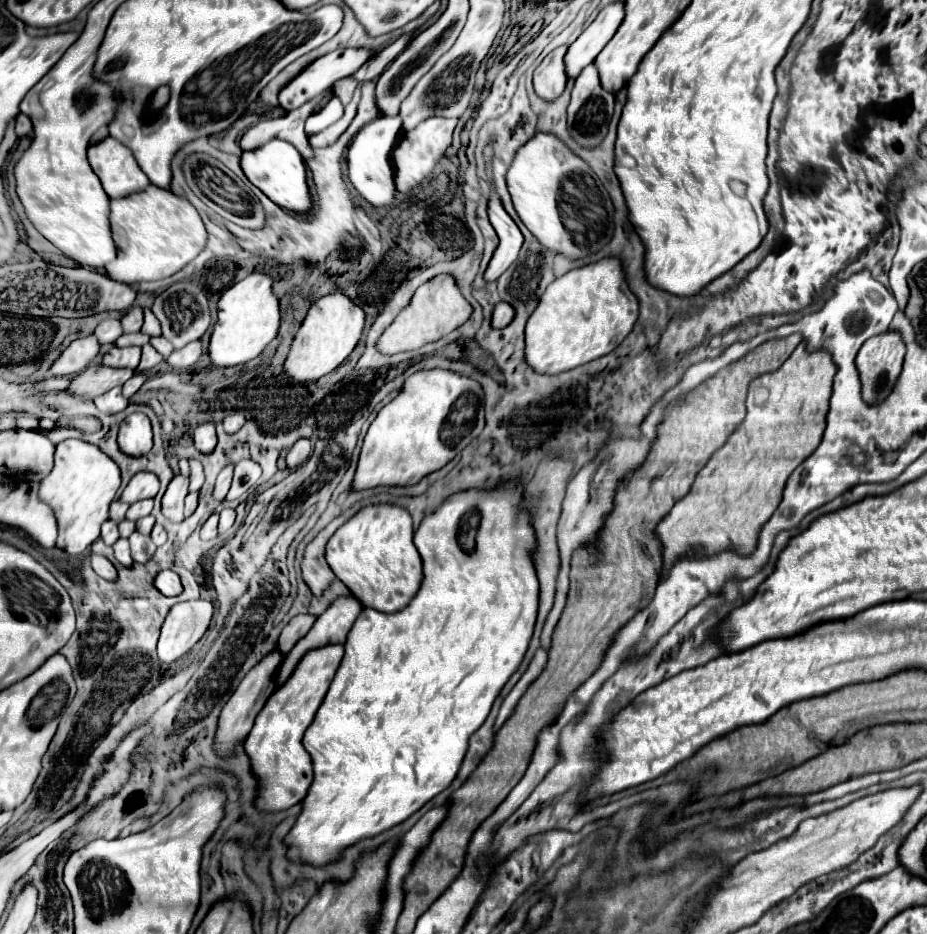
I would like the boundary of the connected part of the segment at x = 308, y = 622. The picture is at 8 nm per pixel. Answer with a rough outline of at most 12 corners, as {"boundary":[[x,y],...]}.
{"boundary":[[295,615],[285,625],[277,647],[283,653],[295,647],[313,627],[315,615]]}

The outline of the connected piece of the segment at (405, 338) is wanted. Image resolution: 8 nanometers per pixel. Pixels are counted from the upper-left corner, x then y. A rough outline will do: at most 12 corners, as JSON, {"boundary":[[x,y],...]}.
{"boundary":[[435,275],[379,337],[387,355],[437,341],[471,317],[453,275]]}

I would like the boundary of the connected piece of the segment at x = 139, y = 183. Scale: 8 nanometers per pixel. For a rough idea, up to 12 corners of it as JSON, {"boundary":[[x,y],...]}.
{"boundary":[[113,137],[87,155],[113,199],[149,185],[133,151]]}

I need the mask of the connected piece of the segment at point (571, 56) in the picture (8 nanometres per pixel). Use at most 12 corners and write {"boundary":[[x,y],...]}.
{"boundary":[[613,1],[571,43],[567,75],[595,61],[623,23],[625,1]]}

